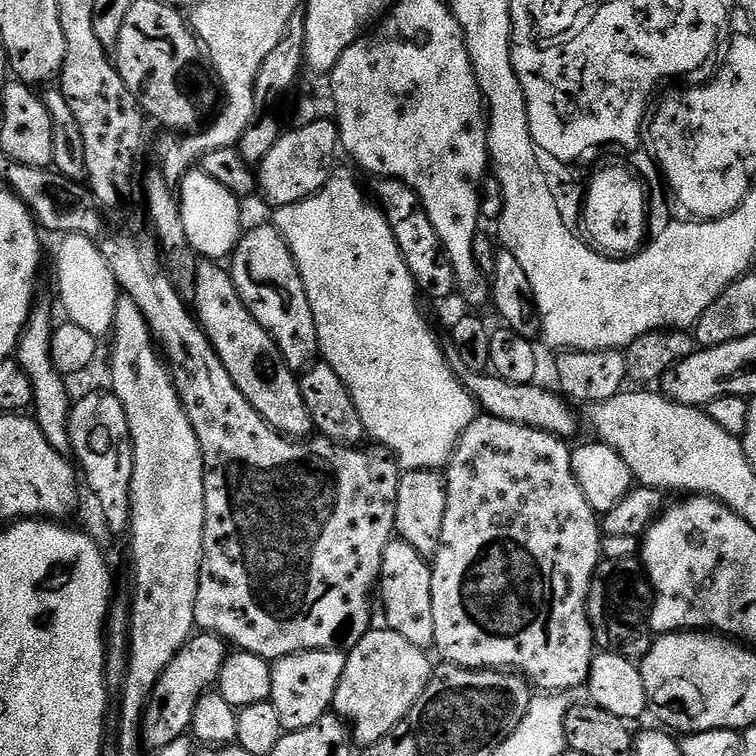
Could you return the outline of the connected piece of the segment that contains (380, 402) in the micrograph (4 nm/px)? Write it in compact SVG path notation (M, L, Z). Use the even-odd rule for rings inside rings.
M333 175L332 179L324 185L324 189L315 192L310 198L306 198L297 204L282 206L271 213L271 223L286 238L290 250L294 254L294 262L298 266L300 276L304 279L306 298L310 302L310 310L314 310L314 326L318 330L318 342L320 344L320 356L323 363L329 364L346 382L346 390L350 390L350 398L354 398L354 406L358 406L358 414L362 418L362 426L369 437L373 436L375 443L381 448L388 449L396 458L404 472L414 470L440 470L452 459L452 453L456 451L456 444L460 436L476 420L478 405L468 391L462 386L460 379L453 374L448 365L448 359L444 357L442 344L436 341L432 328L428 325L426 317L420 313L420 304L416 301L418 289L410 270L406 266L403 254L398 250L398 242L388 225L388 218L379 207L376 208L368 201L366 193L360 189L360 184L352 176Z

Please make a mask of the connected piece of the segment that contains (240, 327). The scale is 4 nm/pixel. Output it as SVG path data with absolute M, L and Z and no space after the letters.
M200 262L194 268L194 315L199 320L208 340L214 346L222 366L226 366L226 374L242 390L246 402L258 410L275 432L289 438L308 438L313 435L312 419L306 410L306 402L302 402L302 390L297 373L286 366L286 358L282 358L282 350L258 326L258 322L246 310L242 298L232 281L232 273L227 267L216 262Z

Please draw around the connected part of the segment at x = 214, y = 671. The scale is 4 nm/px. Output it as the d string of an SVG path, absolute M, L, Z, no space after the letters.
M196 634L172 659L170 666L156 683L156 691L148 701L148 711L144 713L142 739L148 750L159 750L170 746L170 742L185 739L189 735L194 718L194 708L219 681L224 660L230 655L225 641L211 634Z

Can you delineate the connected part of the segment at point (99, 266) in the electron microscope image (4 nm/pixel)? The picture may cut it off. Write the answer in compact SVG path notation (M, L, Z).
M65 236L56 252L56 280L60 283L60 304L74 326L82 326L86 334L97 338L109 335L122 289L108 265L108 257L100 253L99 243L91 236Z

